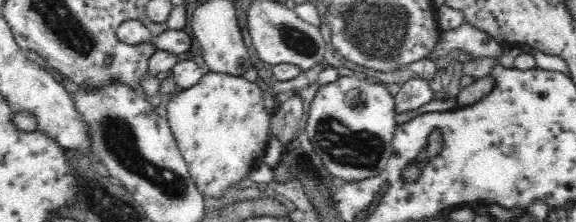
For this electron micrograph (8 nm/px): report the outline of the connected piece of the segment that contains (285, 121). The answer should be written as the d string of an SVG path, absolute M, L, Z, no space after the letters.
M295 93L283 104L280 104L277 113L270 118L270 133L277 138L283 146L293 144L297 140L297 133L301 128L301 116L303 116L303 99Z

